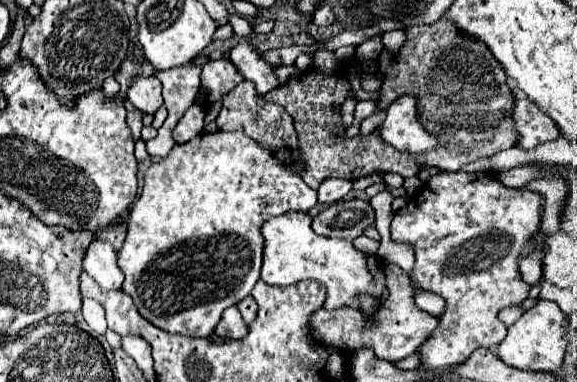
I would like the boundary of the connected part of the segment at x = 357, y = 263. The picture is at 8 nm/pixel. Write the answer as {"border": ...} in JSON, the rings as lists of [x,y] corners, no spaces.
{"border":[[[293,210],[283,216],[269,218],[261,226],[261,234],[265,238],[261,280],[265,280],[271,286],[295,284],[295,280],[317,280],[327,288],[325,310],[337,310],[343,306],[361,310],[359,302],[361,294],[375,296],[379,304],[379,298],[385,290],[385,278],[383,278],[385,274],[379,258],[359,252],[349,240],[325,238],[315,234],[311,222],[313,218],[307,212]]]}

